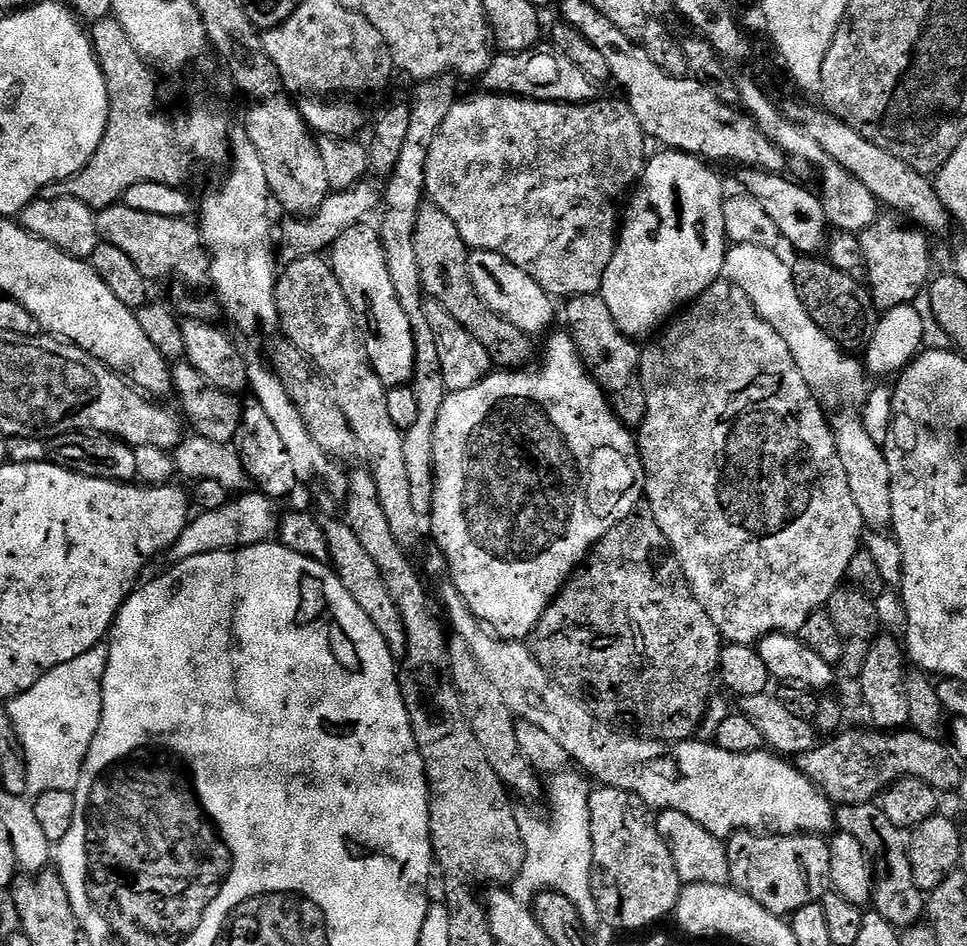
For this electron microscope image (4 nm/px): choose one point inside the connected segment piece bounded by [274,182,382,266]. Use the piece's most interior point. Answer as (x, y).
(299, 237)

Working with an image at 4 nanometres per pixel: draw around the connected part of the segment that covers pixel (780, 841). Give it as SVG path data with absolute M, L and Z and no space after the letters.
M741 830L727 841L731 887L744 892L775 916L791 917L802 906L818 904L830 891L829 841L820 834L757 834Z

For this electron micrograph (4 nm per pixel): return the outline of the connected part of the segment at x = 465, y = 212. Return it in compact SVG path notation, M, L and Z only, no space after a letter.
M507 94L483 95L473 100L457 99L455 108L446 114L446 122L442 122L442 130L438 130L434 146L430 146L427 199L454 221L454 226L458 226L458 234L462 234L469 249L502 254L502 258L518 266L518 270L526 270L526 274L530 274L530 278L534 278L534 282L538 282L538 286L542 286L549 296L571 298L597 295L606 274L606 266L610 266L610 258L614 258L618 229L622 224L622 212L616 209L616 199L624 195L627 197L635 189L646 163L646 137L642 126L638 126L638 118L634 118L634 110L630 110L627 102L620 98L597 98L586 104L551 104L541 100L522 100Z

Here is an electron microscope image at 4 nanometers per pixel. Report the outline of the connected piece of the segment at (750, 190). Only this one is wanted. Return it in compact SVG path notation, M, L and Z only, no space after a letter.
M744 170L739 173L740 184L745 193L750 195L760 203L762 210L766 210L766 215L774 218L774 226L778 226L781 237L785 241L788 240L797 248L800 254L820 254L825 251L826 241L830 235L830 225L826 218L826 210L824 203L820 201L819 195L815 191L812 192L808 188L803 188L800 184L795 184L792 180L787 180L787 175L777 174L774 172L762 172L759 170Z

